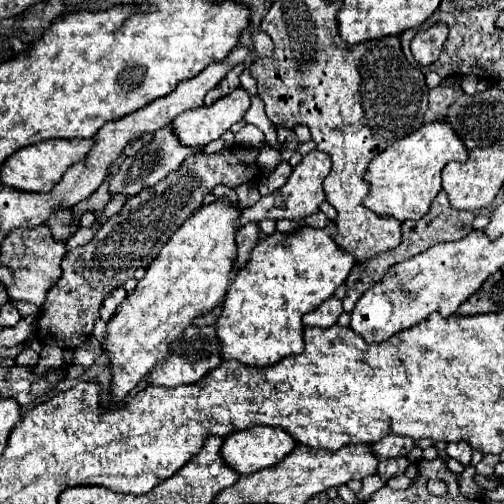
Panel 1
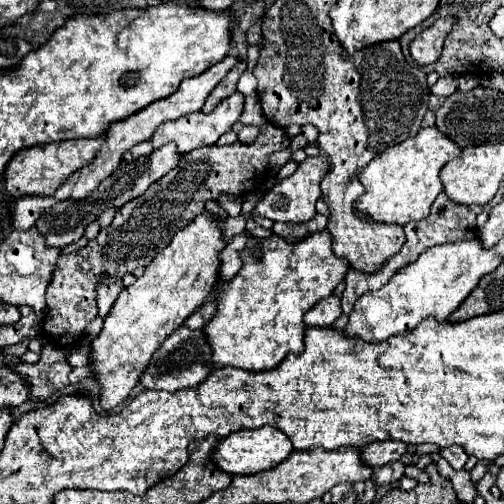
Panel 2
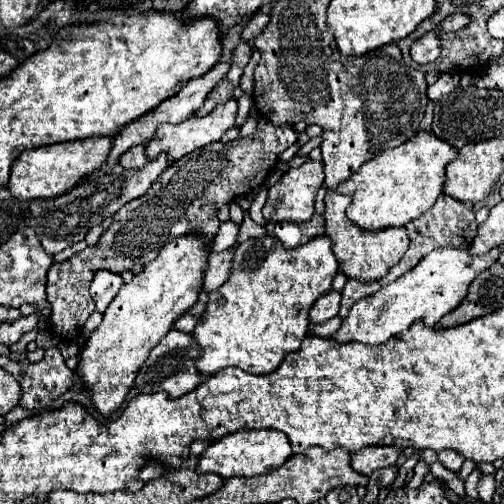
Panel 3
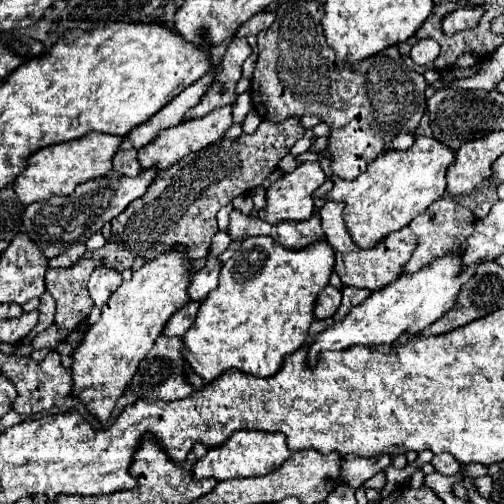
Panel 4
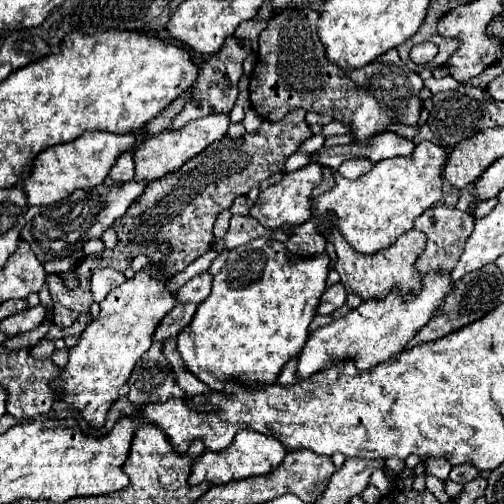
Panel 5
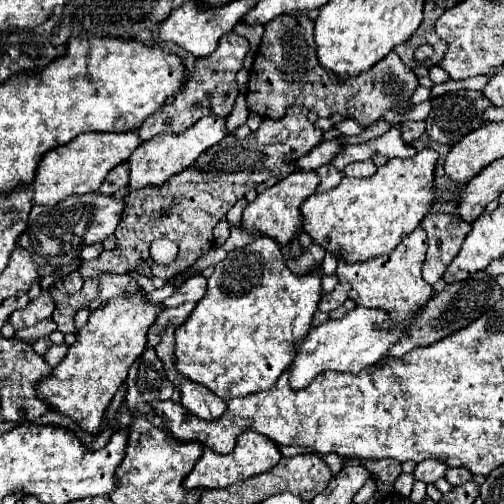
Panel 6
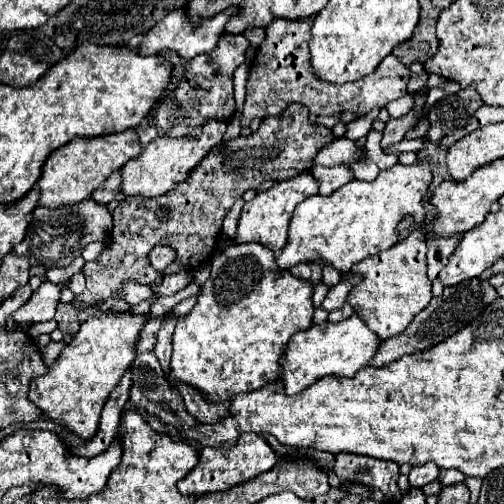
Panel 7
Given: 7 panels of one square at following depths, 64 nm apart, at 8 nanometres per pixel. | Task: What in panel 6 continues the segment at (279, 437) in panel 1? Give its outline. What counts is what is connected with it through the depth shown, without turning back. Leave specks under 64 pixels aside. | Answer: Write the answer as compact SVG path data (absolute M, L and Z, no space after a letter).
M248 430L248 432L238 436L238 442L236 442L236 446L230 454L218 454L210 448L204 448L202 458L196 462L194 470L184 478L184 488L188 488L188 490L194 490L194 488L206 488L206 490L226 488L234 482L240 482L240 480L246 480L250 476L268 472L270 468L274 468L278 464L280 458L282 458L282 454L278 452L276 444L272 440L268 440L268 436L260 436L252 430Z

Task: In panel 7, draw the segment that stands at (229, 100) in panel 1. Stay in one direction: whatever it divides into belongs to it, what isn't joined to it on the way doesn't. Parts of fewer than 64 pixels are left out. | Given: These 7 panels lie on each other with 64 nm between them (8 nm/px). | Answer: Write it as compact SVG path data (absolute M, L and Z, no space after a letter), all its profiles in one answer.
M208 120L208 124L202 128L200 138L168 138L160 136L152 140L142 154L136 160L130 160L122 168L122 184L120 190L126 196L144 196L144 198L156 198L162 196L164 192L170 192L176 184L184 182L190 170L194 170L200 160L214 148L216 144L222 142L222 136L226 132L226 124L220 120Z

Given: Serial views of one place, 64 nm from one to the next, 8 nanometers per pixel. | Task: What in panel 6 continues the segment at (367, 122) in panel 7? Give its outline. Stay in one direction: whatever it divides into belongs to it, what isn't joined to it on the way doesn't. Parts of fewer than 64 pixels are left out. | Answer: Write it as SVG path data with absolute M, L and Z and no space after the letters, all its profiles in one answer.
M348 118L348 120L344 120L344 122L338 122L336 128L338 128L344 136L356 136L356 134L362 134L362 132L366 130L366 128L362 128L360 122L354 122L352 118Z

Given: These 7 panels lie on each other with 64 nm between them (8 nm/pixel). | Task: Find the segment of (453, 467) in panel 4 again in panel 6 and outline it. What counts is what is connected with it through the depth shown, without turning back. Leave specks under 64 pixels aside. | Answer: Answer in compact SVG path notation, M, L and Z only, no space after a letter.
M426 460L426 462L420 462L414 468L412 476L414 476L414 480L420 480L424 484L430 484L430 482L436 482L438 478L442 478L444 472L446 472L446 466L444 464L438 464L436 460Z

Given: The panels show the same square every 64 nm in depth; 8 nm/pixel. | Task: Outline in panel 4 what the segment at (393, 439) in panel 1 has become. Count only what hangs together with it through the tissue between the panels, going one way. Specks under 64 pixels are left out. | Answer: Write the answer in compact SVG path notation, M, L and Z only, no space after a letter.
M380 454L374 458L360 458L360 456L344 456L342 470L340 470L340 484L350 488L362 488L362 484L372 478L376 472L382 472L386 466L390 466L392 456Z

